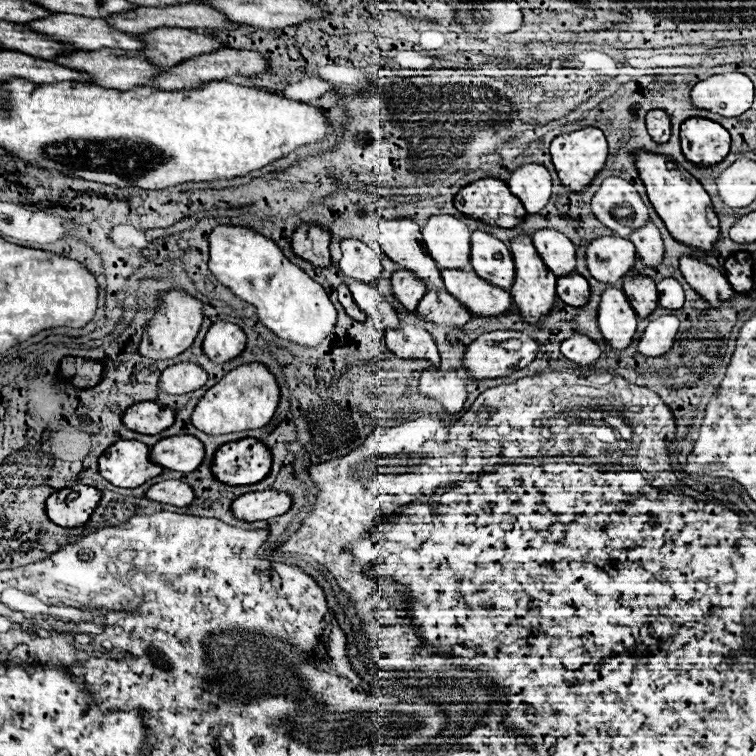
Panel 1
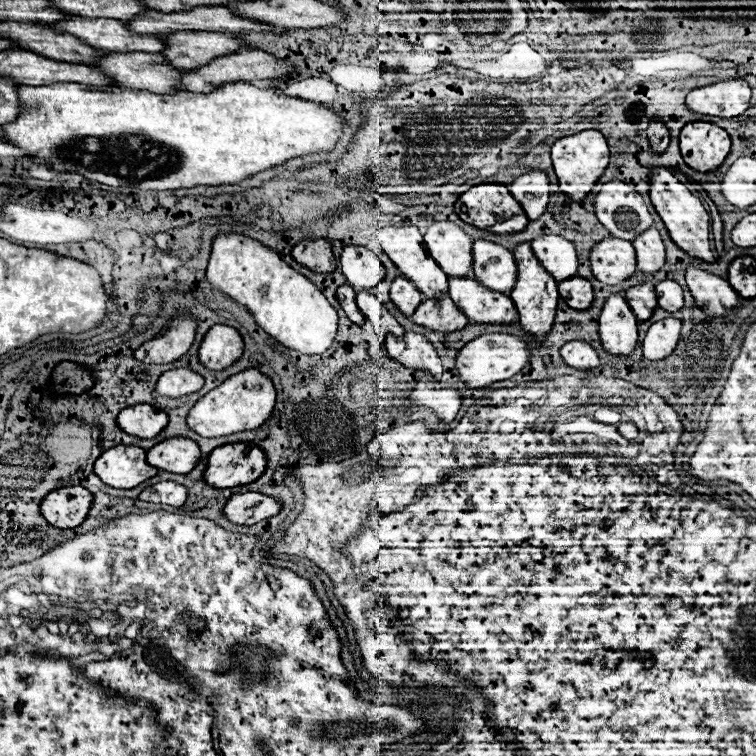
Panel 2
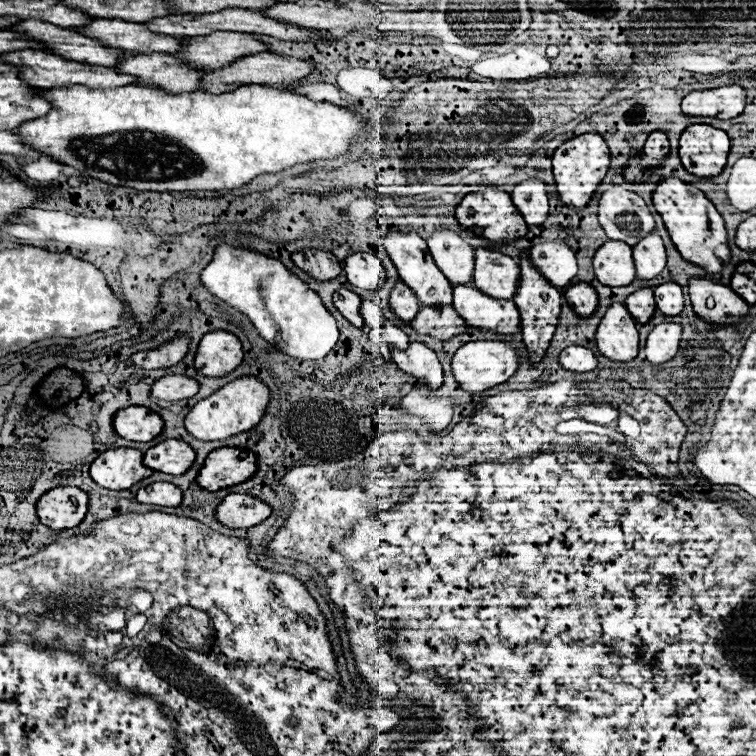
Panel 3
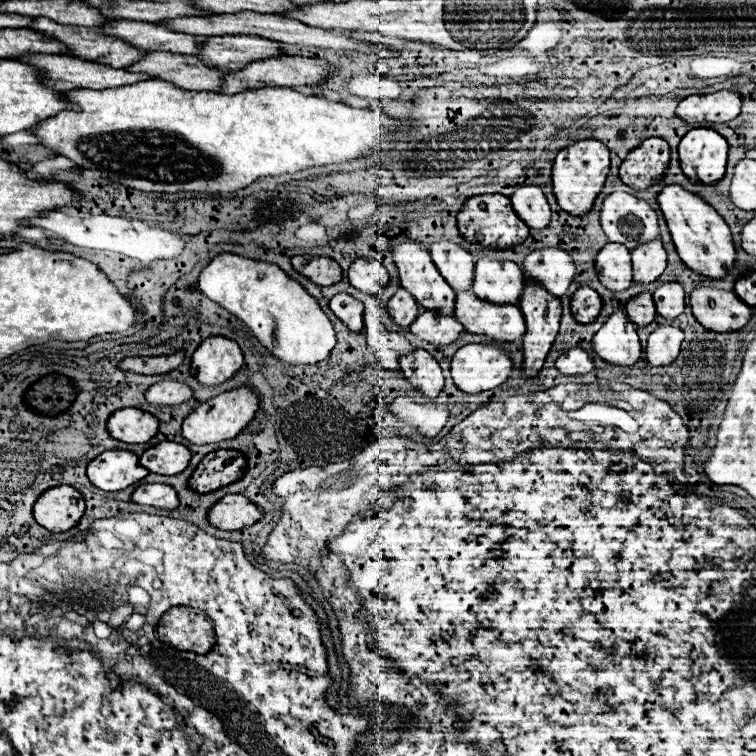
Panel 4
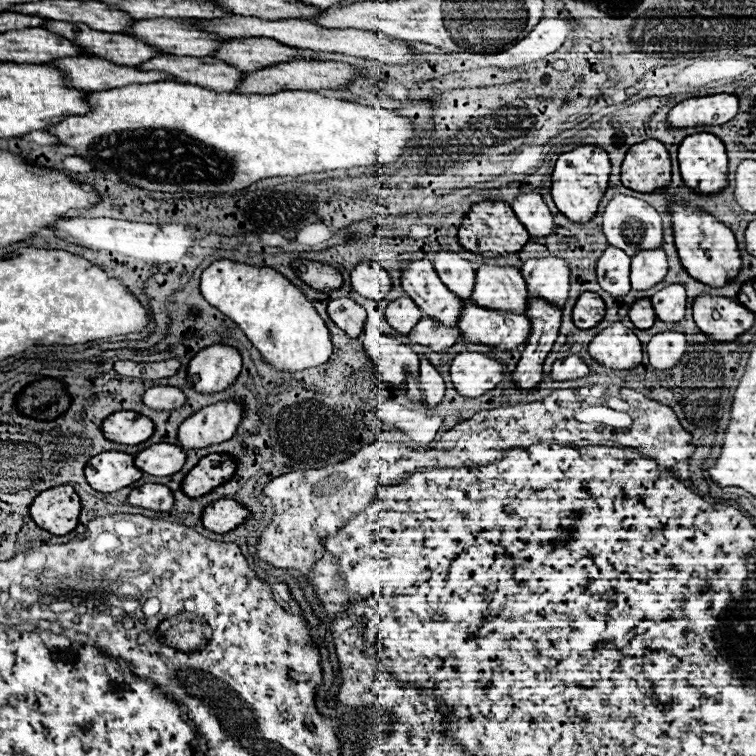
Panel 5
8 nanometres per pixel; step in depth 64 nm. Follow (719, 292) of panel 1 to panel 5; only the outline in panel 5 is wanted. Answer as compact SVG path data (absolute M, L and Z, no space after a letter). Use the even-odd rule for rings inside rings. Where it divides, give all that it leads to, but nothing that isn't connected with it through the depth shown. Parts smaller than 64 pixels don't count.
M700 294L692 310L698 328L714 342L732 342L754 324L754 312L728 296Z

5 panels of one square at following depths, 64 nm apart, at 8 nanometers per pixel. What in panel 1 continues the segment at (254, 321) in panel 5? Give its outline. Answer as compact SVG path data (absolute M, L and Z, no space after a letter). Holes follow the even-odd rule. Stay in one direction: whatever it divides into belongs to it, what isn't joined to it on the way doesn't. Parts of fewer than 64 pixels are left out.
M220 224L210 232L212 274L236 296L250 302L260 322L276 336L304 346L316 346L336 324L336 308L326 290L314 282L302 268L292 264L274 240L258 234L248 226Z

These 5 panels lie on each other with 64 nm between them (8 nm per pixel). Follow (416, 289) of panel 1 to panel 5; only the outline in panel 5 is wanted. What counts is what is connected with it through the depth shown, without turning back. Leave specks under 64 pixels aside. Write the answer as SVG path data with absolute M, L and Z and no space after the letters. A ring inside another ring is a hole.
M402 296L388 304L386 316L390 326L396 328L398 334L410 334L410 330L416 326L416 320L420 320L422 314L410 296Z

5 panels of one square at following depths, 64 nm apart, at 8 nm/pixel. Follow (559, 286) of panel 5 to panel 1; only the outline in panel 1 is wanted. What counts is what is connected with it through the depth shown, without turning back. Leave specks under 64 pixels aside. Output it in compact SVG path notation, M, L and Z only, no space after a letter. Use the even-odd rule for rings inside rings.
M542 228L532 236L532 240L536 250L540 252L540 258L556 276L574 272L576 266L574 244L562 232L552 228Z

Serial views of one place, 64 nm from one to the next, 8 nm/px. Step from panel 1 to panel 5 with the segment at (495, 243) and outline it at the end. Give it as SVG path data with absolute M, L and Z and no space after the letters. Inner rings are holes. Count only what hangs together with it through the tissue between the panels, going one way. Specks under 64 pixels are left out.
M482 264L476 270L476 284L472 300L486 308L512 308L512 312L524 312L526 308L526 282L516 266L490 266Z

